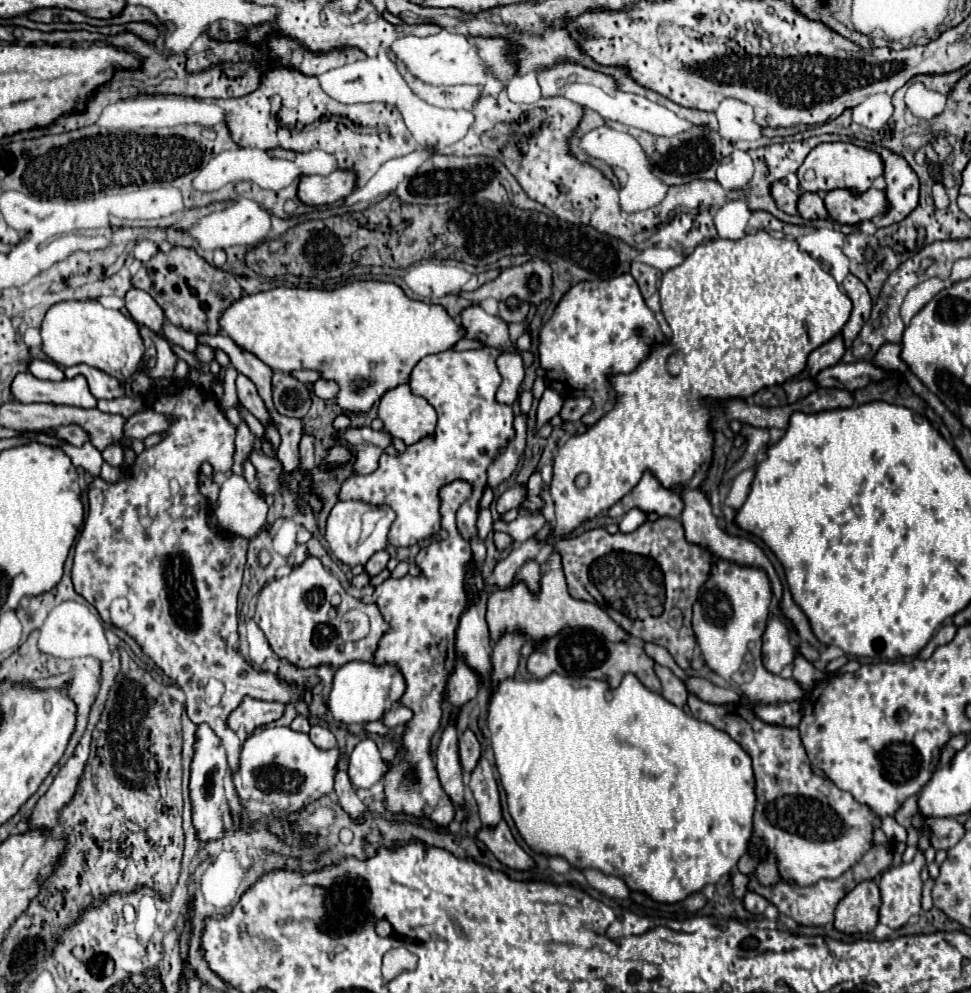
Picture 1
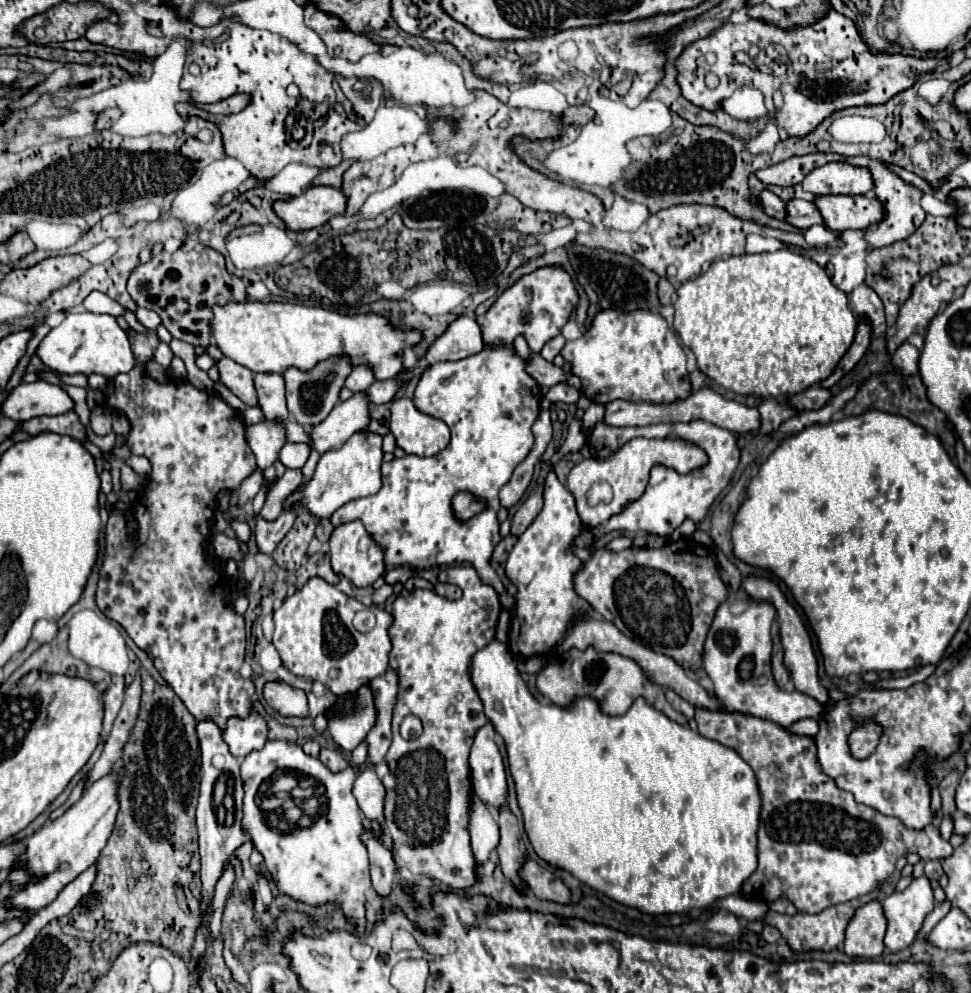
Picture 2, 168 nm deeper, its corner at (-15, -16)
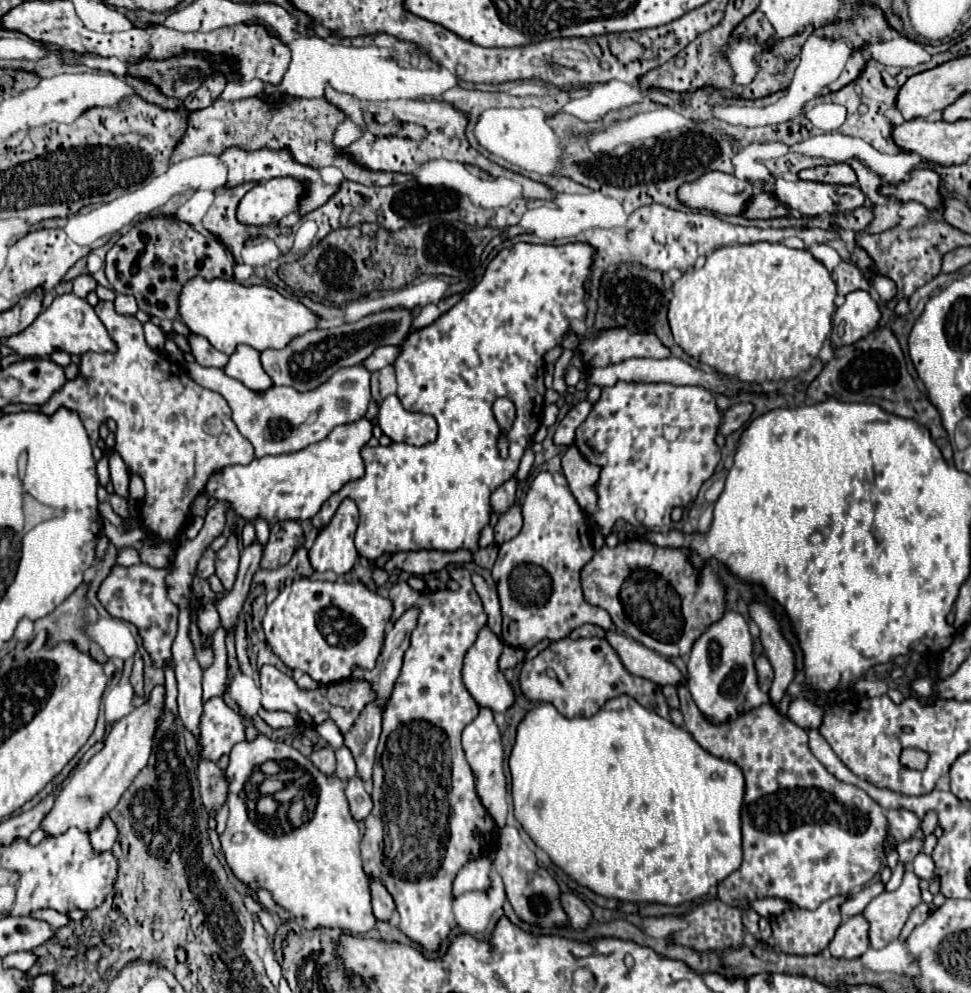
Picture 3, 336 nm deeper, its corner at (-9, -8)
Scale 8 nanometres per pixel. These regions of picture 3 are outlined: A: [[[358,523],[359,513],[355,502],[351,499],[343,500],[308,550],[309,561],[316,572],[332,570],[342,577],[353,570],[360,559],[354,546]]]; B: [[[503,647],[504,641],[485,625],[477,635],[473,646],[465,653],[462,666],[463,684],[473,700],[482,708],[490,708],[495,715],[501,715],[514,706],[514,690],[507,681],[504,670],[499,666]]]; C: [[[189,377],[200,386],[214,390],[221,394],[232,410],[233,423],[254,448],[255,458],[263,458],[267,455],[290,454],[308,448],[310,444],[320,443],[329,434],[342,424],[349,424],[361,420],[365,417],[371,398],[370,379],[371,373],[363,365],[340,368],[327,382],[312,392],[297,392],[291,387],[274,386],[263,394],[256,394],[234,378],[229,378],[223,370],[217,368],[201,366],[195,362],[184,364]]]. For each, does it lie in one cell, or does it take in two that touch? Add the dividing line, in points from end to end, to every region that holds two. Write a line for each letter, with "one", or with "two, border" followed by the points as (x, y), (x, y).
A: one
B: one
C: one

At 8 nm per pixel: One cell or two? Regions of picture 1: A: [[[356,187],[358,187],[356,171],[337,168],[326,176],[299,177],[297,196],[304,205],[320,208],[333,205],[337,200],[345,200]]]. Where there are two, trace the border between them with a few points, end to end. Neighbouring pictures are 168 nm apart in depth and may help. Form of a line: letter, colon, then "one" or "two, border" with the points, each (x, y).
A: one

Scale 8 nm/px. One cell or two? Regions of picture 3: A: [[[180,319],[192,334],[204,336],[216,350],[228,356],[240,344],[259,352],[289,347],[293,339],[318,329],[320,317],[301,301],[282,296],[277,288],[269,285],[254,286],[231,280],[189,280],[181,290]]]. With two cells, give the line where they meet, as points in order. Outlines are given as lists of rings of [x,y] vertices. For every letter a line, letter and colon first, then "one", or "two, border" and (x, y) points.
A: one

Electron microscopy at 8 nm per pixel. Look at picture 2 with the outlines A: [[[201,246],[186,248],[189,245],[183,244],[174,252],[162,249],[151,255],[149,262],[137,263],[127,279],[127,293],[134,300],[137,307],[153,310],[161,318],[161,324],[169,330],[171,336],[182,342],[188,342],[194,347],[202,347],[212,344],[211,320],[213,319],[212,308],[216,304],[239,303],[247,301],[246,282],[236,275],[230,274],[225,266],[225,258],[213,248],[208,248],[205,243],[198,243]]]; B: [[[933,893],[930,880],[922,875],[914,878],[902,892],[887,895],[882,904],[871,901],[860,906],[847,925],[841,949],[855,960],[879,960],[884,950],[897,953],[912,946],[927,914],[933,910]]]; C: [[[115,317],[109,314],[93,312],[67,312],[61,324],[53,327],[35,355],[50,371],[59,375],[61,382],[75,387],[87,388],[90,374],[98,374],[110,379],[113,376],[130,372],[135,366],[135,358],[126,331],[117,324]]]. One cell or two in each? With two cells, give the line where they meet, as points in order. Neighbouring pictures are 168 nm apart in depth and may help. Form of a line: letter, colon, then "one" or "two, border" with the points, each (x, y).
A: one
B: two, border (882, 904), (882, 913), (886, 920), (885, 932), (882, 937), (882, 944), (885, 949)
C: two, border (59, 375), (63, 373), (82, 373), (87, 376)

